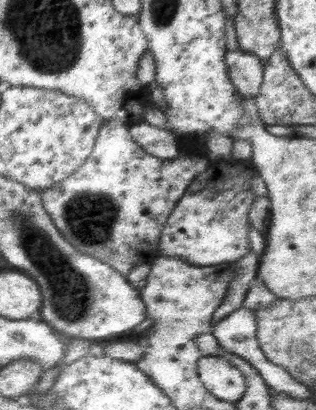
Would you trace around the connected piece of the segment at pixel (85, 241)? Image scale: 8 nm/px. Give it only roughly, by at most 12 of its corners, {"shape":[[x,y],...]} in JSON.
{"shape":[[118,118],[40,192],[73,248],[126,276],[160,256],[206,156],[157,158]]}

